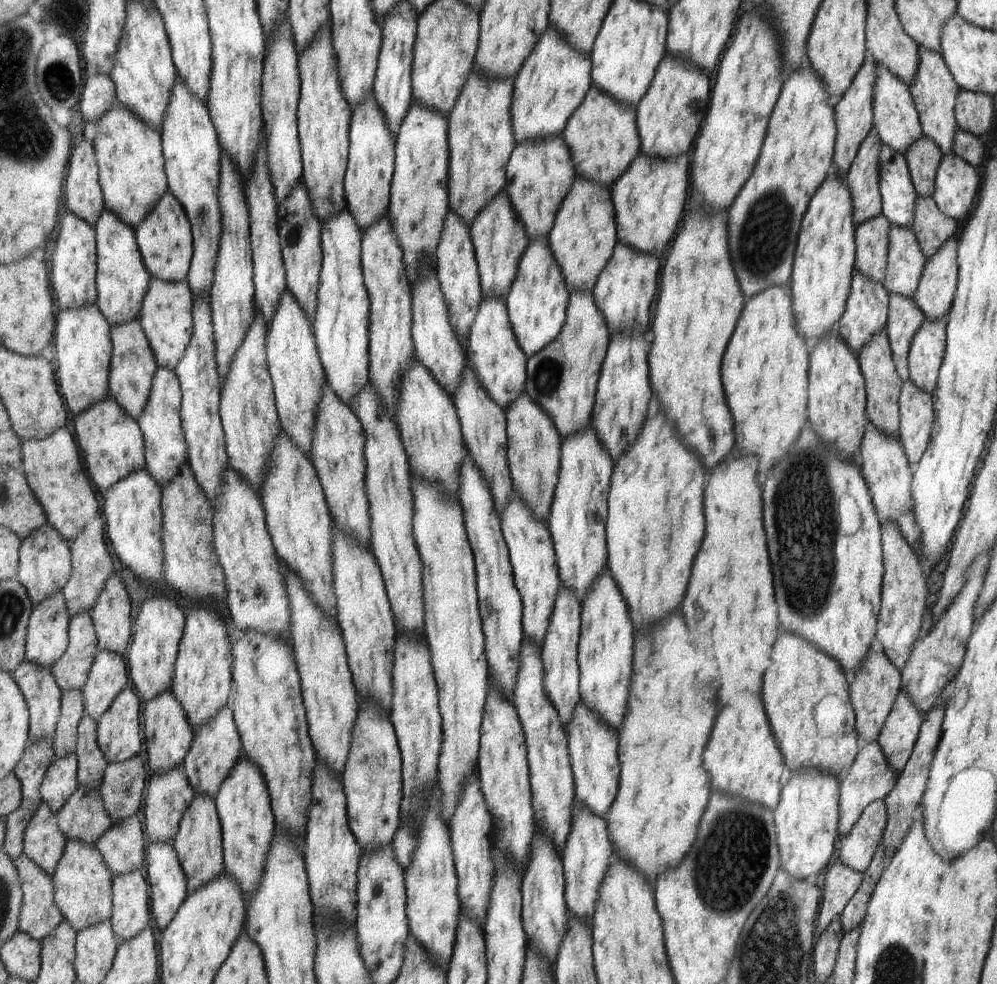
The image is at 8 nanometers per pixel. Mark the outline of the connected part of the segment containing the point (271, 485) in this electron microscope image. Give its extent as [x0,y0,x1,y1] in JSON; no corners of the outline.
[259,430,338,620]

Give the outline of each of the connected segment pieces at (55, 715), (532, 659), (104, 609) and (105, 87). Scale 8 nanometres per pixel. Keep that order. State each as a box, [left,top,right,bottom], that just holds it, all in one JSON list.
[[12,660,62,744],[514,637,576,855],[91,574,133,657],[80,71,118,124]]

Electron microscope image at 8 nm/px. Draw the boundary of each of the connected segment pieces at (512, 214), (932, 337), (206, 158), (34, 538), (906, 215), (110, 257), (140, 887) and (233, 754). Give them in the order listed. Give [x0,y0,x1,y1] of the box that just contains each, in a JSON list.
[[470,190,531,301],[907,316,945,394],[162,80,223,298],[17,522,73,607],[876,143,917,228],[94,208,153,327],[110,870,152,944],[184,706,243,798]]

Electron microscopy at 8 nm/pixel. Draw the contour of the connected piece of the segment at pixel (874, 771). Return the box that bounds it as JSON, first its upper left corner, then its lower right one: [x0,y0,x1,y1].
[836,741,897,838]

